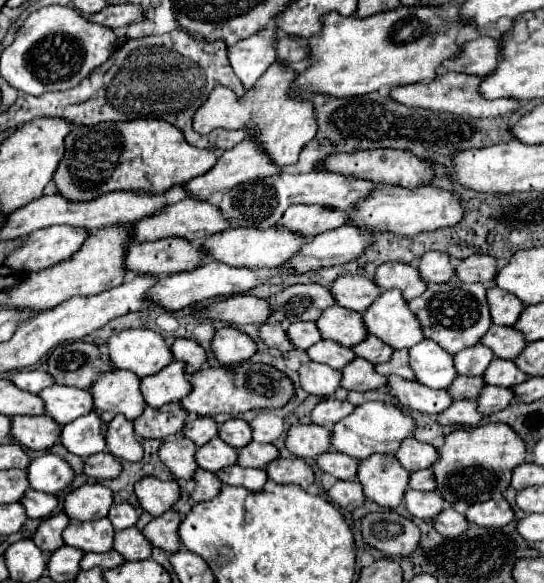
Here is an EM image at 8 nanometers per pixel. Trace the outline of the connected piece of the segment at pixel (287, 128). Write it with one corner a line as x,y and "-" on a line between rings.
279,62
269,66
269,70
255,82
251,92
245,92
245,96
237,96
227,86
217,86
207,102
197,110
193,118
193,130
199,134
209,134
215,128
225,130
239,130
245,128
251,138
255,138
259,150
263,150
269,160
281,168
297,164
301,148
313,140
317,132
317,120
313,112
311,102
293,100
291,94
291,82
295,78
293,70
283,70

